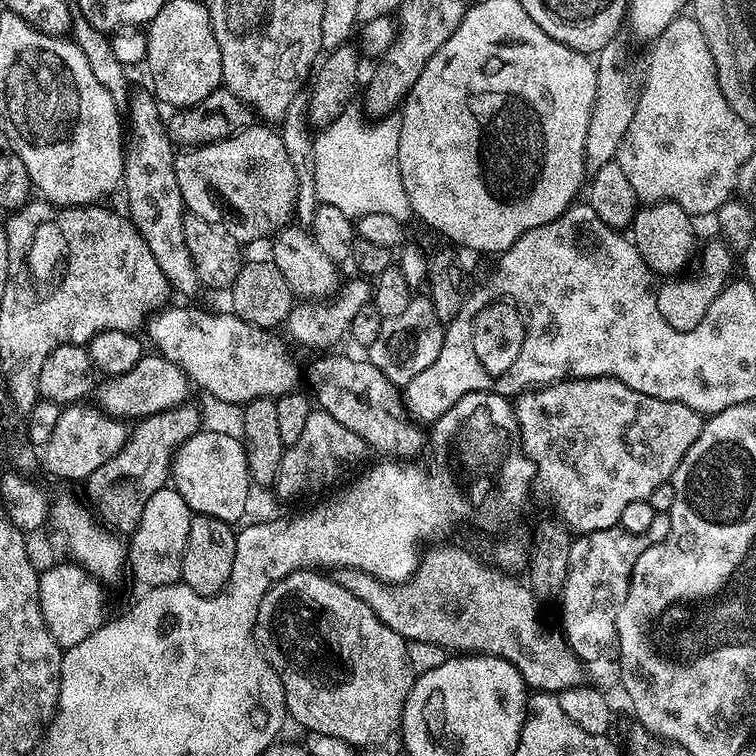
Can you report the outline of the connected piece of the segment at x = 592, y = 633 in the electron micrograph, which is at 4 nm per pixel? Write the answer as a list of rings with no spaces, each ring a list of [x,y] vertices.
[[[663,523],[650,526],[642,535],[632,535],[623,526],[586,532],[577,535],[570,546],[568,573],[565,576],[562,599],[564,598],[564,628],[562,635],[574,654],[589,669],[608,668],[620,658],[618,642],[618,610],[626,602],[630,590],[630,578],[634,562],[652,544],[664,539]]]

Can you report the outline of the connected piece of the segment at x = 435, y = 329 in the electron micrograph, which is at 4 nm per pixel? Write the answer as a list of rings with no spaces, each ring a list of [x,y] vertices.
[[[413,295],[402,314],[384,318],[374,346],[366,350],[367,363],[393,385],[403,386],[418,378],[418,374],[422,374],[426,366],[431,366],[442,350],[445,321],[438,318],[438,310],[434,310],[431,295],[423,295]]]

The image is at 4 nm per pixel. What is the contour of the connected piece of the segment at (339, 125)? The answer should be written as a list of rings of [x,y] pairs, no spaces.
[[[353,102],[343,108],[329,124],[319,129],[321,132],[315,133],[316,196],[320,204],[334,206],[353,218],[366,214],[390,214],[401,222],[407,221],[412,216],[412,207],[398,170],[399,115],[389,114],[383,119],[371,120],[358,104]]]

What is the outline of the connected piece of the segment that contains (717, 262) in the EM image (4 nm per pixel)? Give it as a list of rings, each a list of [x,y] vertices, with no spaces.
[[[717,239],[710,241],[705,248],[703,245],[699,249],[698,261],[700,260],[700,265],[697,266],[696,272],[689,271],[687,274],[673,275],[661,283],[664,285],[659,285],[656,288],[658,314],[662,314],[662,318],[666,318],[666,322],[670,326],[674,326],[674,330],[685,332],[696,328],[698,322],[702,322],[702,318],[708,316],[714,298],[718,298],[718,294],[722,294],[724,287],[733,279],[733,249],[723,239]]]

